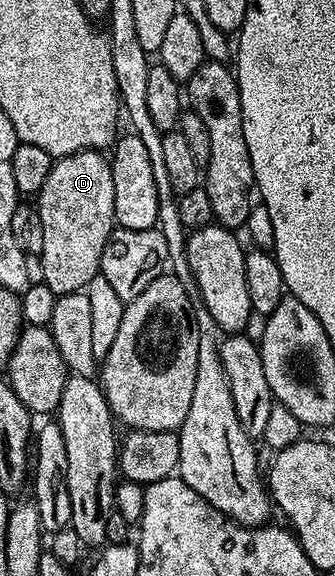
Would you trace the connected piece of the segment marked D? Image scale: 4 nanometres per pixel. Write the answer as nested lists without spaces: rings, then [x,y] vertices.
[[[78,150],[76,154],[54,159],[49,176],[45,176],[45,184],[41,184],[37,201],[39,230],[43,233],[43,247],[39,250],[39,266],[43,269],[42,285],[49,287],[57,296],[86,291],[89,280],[100,273],[101,252],[105,252],[105,244],[117,226],[110,161],[98,150]]]

